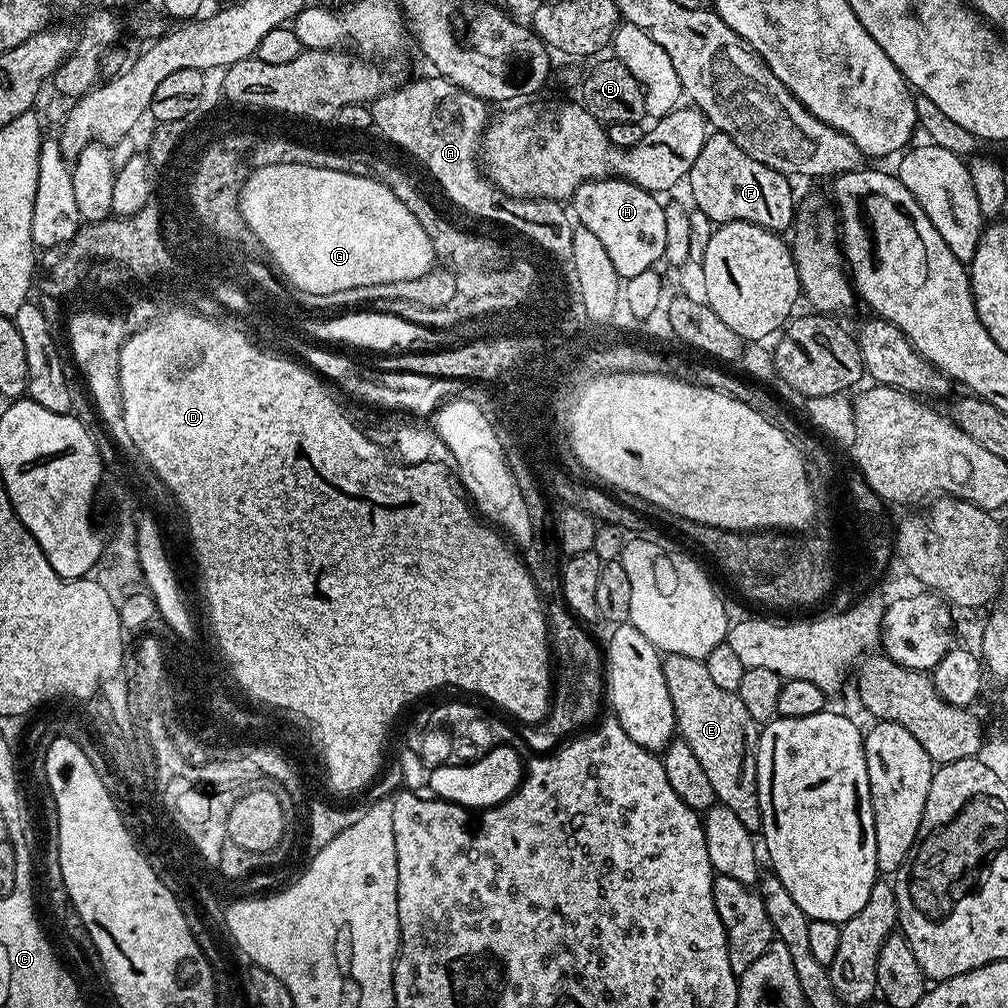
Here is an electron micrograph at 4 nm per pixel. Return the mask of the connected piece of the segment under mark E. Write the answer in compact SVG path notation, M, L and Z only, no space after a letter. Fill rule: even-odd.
M666 654L663 677L674 706L677 731L697 755L706 778L719 803L728 807L742 821L742 826L756 834L760 832L758 802L757 754L760 726L747 713L739 695L717 686L708 673L705 661L686 655Z

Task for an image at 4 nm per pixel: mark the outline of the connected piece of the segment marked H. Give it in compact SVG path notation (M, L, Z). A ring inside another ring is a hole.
M605 178L587 180L570 198L570 208L579 227L592 231L606 250L614 270L624 280L634 274L653 271L664 260L664 204L653 193L634 186L628 180ZM572 204L572 206L571 206ZM580 219L580 220L578 220Z

